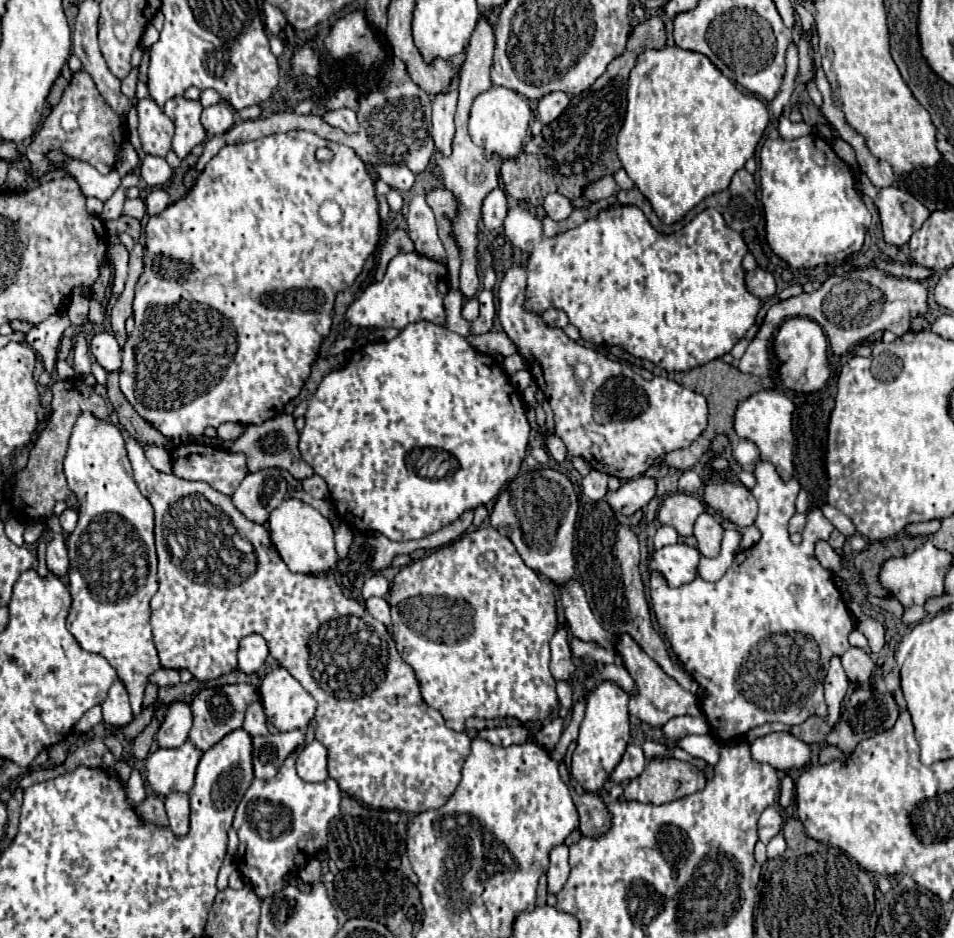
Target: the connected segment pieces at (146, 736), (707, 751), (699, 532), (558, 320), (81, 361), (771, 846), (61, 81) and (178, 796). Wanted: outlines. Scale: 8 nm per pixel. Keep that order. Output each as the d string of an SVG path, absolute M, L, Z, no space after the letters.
M154 716L152 722L138 734L138 738L134 740L134 746L132 746L132 754L138 758L138 760L144 760L150 752L150 746L152 746L152 740L154 740L154 734L160 726L160 718Z
M704 734L704 736L686 736L680 740L678 744L684 752L688 752L692 758L700 758L708 764L716 764L718 758L720 758L720 744L710 736L710 734Z
M700 514L694 524L694 536L698 540L698 550L706 558L716 558L720 554L720 542L722 542L722 526L720 520L712 514Z
M554 308L546 310L546 312L542 314L542 320L544 320L550 328L566 328L566 326L568 326L566 314L564 314L562 310L554 310Z
M76 334L76 344L74 344L74 362L72 362L72 368L76 372L78 378L86 376L86 374L94 374L96 376L96 382L98 386L106 386L108 382L108 374L96 364L90 360L90 354L88 354L88 346L86 346L86 338L84 334Z
M782 834L774 836L774 838L768 842L768 858L776 858L776 856L780 856L784 850L786 850L786 840L784 840Z
M58 78L56 82L54 82L54 86L52 86L52 90L50 90L50 94L48 94L48 104L50 106L56 106L58 102L60 102L60 98L62 98L62 94L64 94L64 88L68 86L68 80L66 78Z
M170 792L164 796L166 812L170 818L170 828L174 834L188 832L188 816L190 816L190 800L186 792Z

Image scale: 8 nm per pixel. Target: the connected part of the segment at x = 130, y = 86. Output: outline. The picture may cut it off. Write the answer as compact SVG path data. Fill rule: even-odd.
M132 70L124 80L122 80L122 92L130 100L136 98L136 82L138 82L138 70Z

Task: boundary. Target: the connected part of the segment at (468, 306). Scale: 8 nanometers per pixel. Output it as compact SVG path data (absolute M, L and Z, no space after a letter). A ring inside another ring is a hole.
M470 298L470 300L464 302L464 306L462 306L462 316L464 316L468 322L476 320L476 316L478 316L478 300L476 300L476 298Z

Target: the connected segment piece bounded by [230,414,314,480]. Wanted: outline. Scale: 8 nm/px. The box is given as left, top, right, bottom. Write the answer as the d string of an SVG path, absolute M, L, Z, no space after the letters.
M280 414L272 420L266 420L260 426L250 424L234 444L230 444L230 452L242 452L246 456L246 464L250 472L258 472L262 468L282 468L288 470L296 480L306 480L314 474L314 470L300 458L298 452L298 430L294 428L294 416Z

